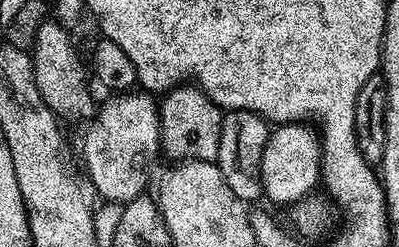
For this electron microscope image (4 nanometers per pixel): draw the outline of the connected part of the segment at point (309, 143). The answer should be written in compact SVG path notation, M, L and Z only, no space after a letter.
M305 122L276 125L270 131L261 159L261 191L264 199L269 199L273 204L292 206L302 197L310 195L320 180L321 141L318 133Z

